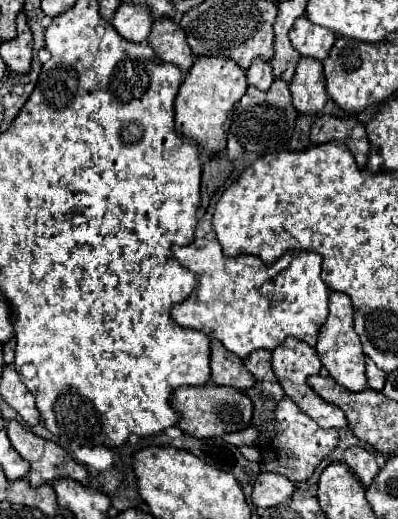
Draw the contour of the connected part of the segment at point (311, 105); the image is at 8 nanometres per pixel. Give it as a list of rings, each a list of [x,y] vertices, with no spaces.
[[[300,58],[298,70],[290,82],[292,104],[300,114],[316,114],[328,102],[322,62]]]

